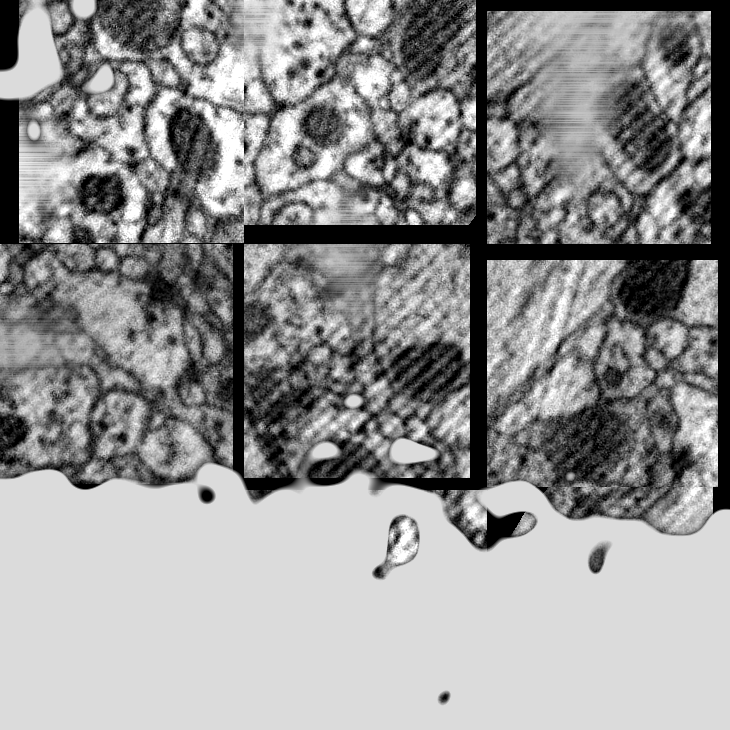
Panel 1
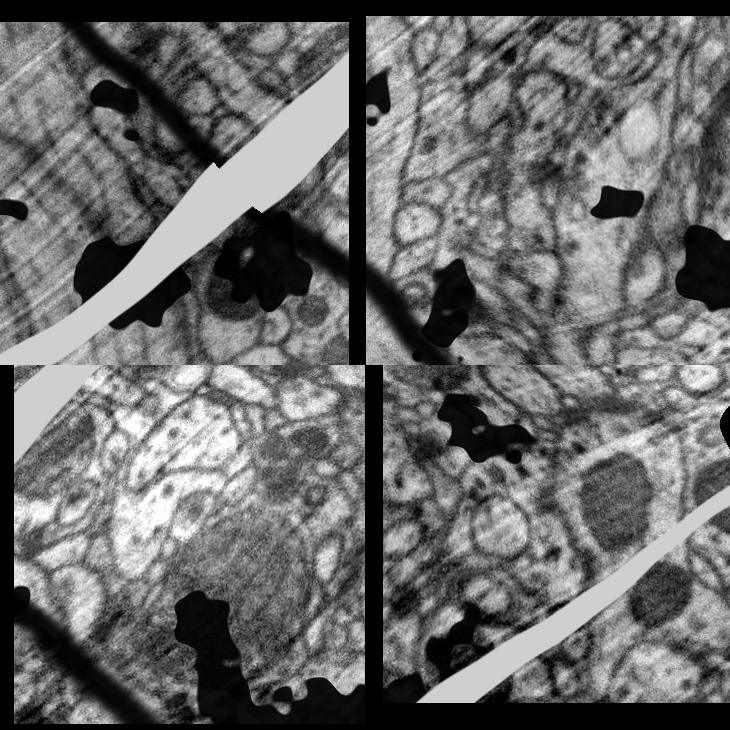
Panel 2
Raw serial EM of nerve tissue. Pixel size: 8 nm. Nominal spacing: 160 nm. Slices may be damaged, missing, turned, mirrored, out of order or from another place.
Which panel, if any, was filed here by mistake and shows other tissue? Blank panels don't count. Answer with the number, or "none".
none

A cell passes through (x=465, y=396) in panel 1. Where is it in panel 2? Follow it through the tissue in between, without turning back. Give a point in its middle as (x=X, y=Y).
(x=235, y=606)

